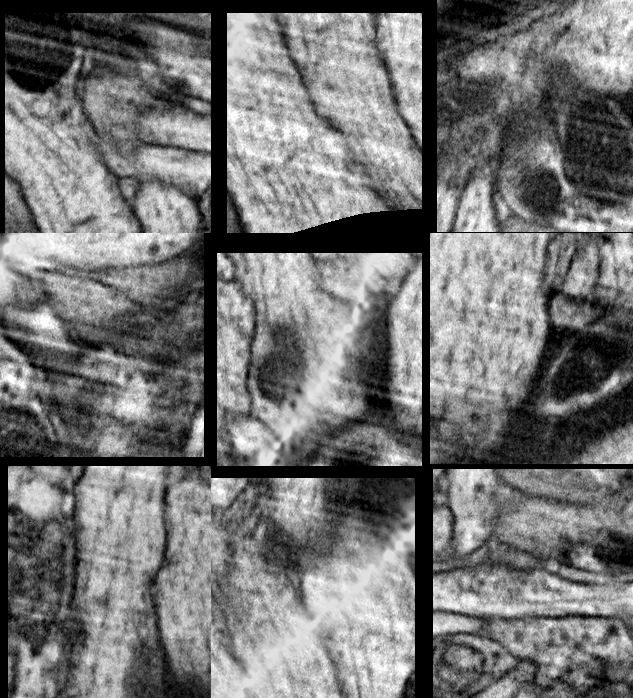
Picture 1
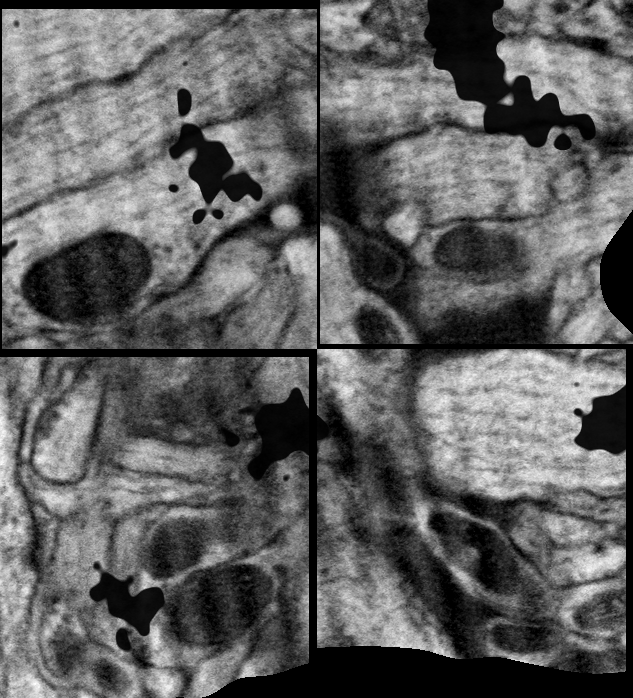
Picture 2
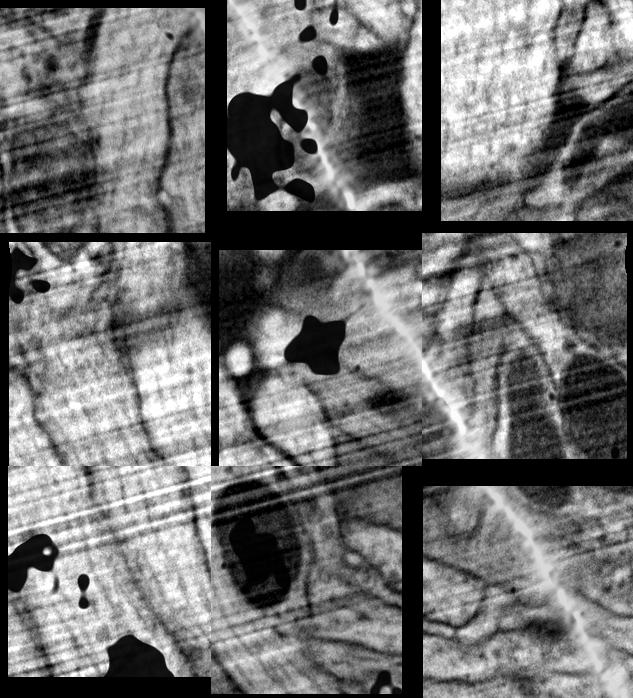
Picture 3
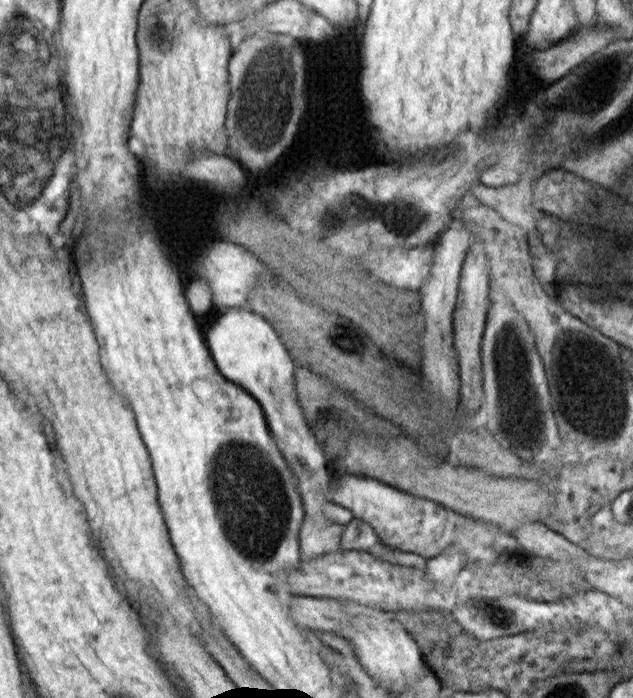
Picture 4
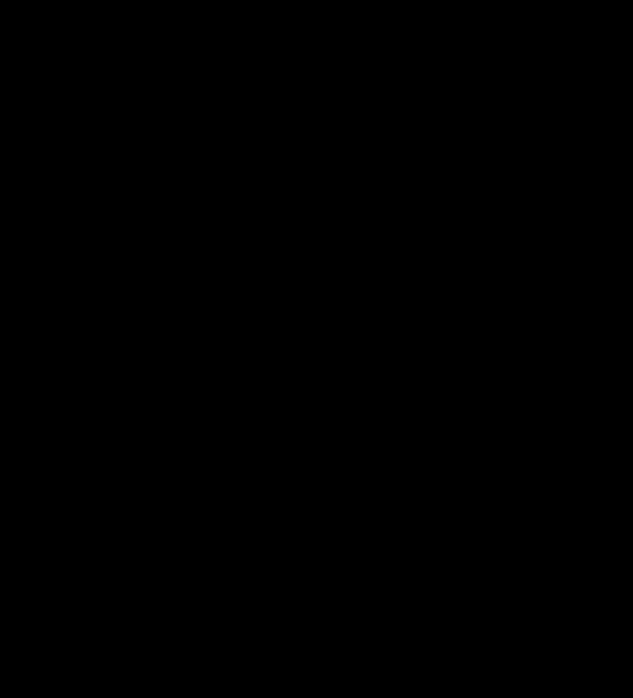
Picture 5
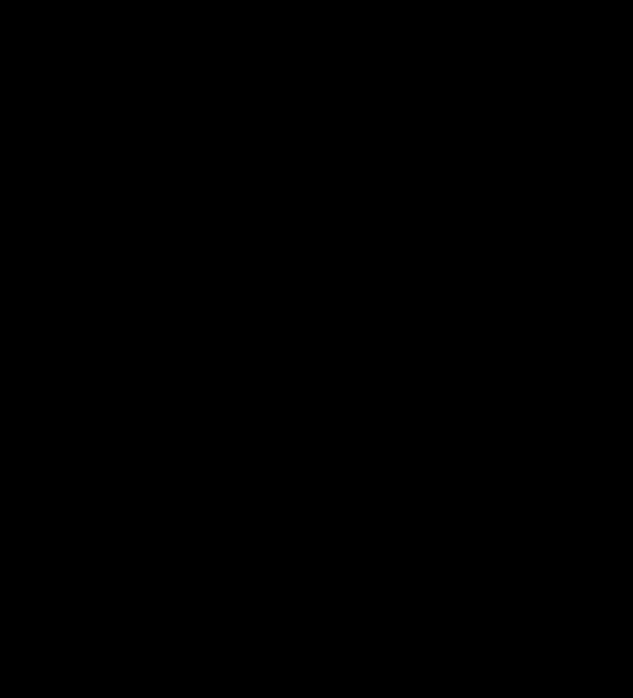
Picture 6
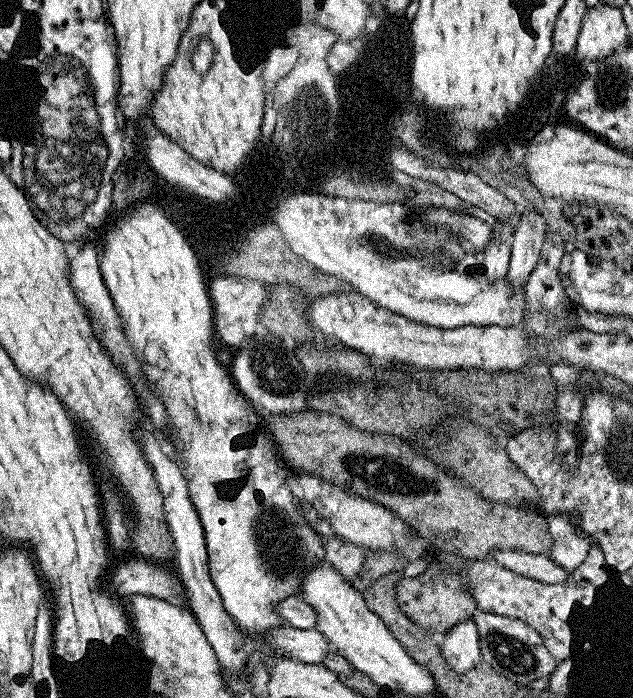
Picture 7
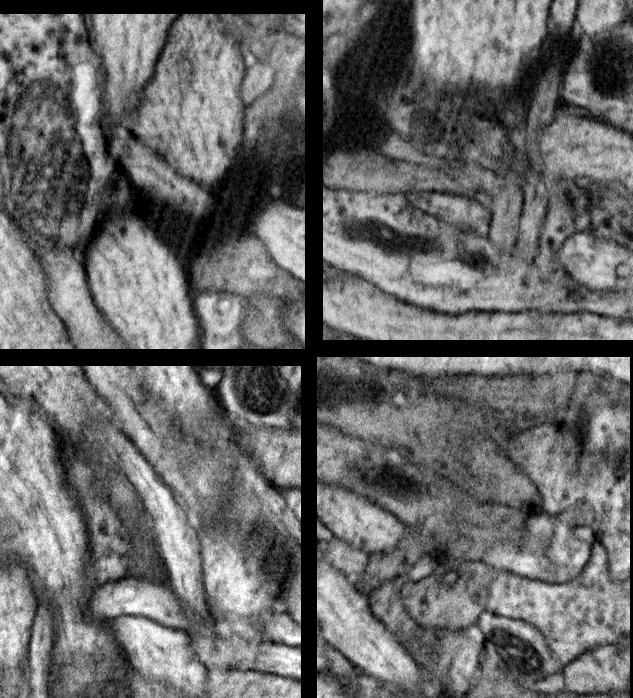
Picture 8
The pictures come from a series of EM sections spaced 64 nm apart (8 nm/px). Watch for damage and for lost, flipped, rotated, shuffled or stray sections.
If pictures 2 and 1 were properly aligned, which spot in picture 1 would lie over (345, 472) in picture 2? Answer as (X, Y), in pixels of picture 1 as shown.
(502, 14)

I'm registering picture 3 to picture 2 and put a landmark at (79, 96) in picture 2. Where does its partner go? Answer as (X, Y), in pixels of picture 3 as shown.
(102, 517)

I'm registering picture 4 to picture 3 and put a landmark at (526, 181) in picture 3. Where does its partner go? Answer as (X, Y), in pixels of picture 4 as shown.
(482, 159)

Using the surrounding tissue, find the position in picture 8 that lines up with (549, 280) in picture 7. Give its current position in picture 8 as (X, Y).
(552, 264)

